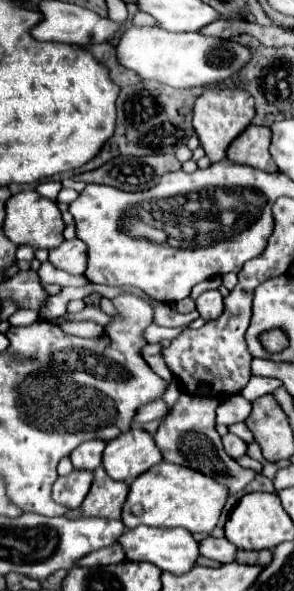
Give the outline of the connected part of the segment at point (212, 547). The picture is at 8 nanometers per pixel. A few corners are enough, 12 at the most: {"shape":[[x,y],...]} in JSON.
{"shape":[[226,538],[200,540],[200,556],[226,564],[236,546]]}

